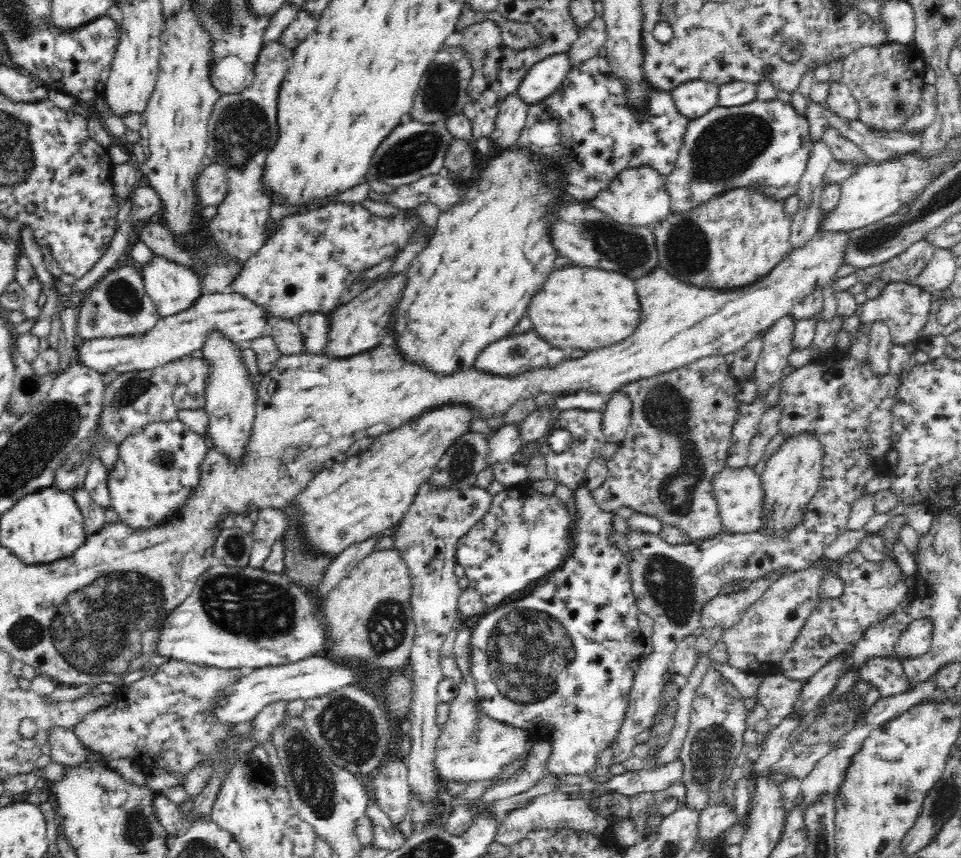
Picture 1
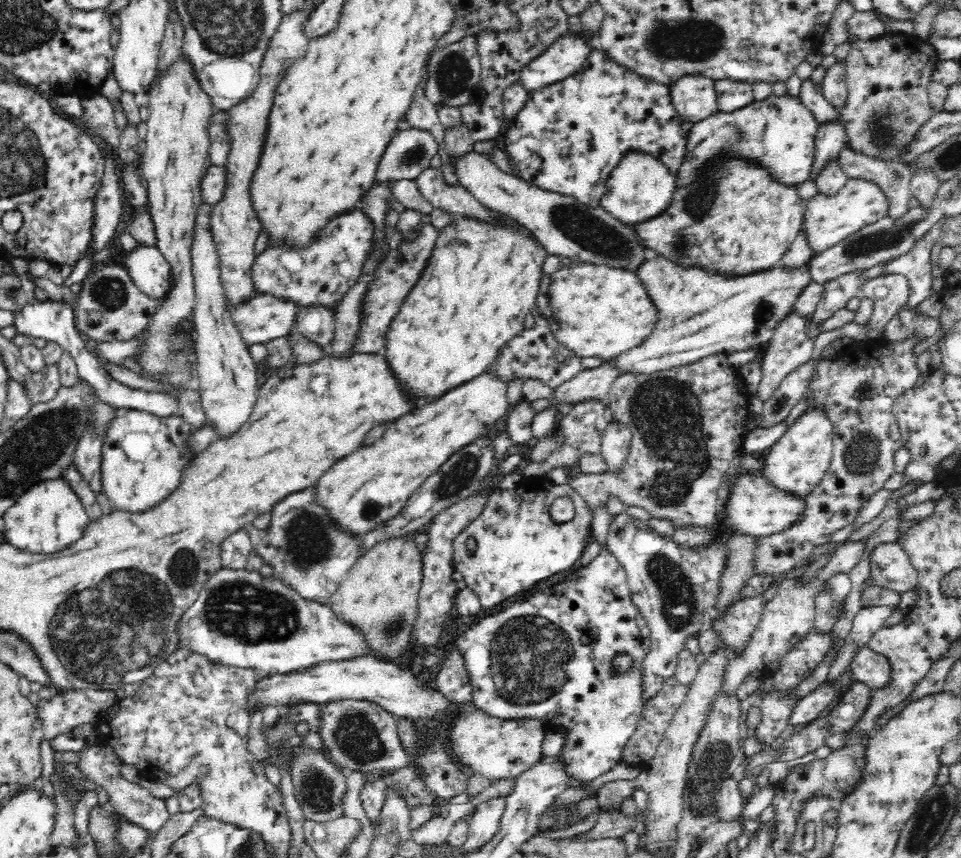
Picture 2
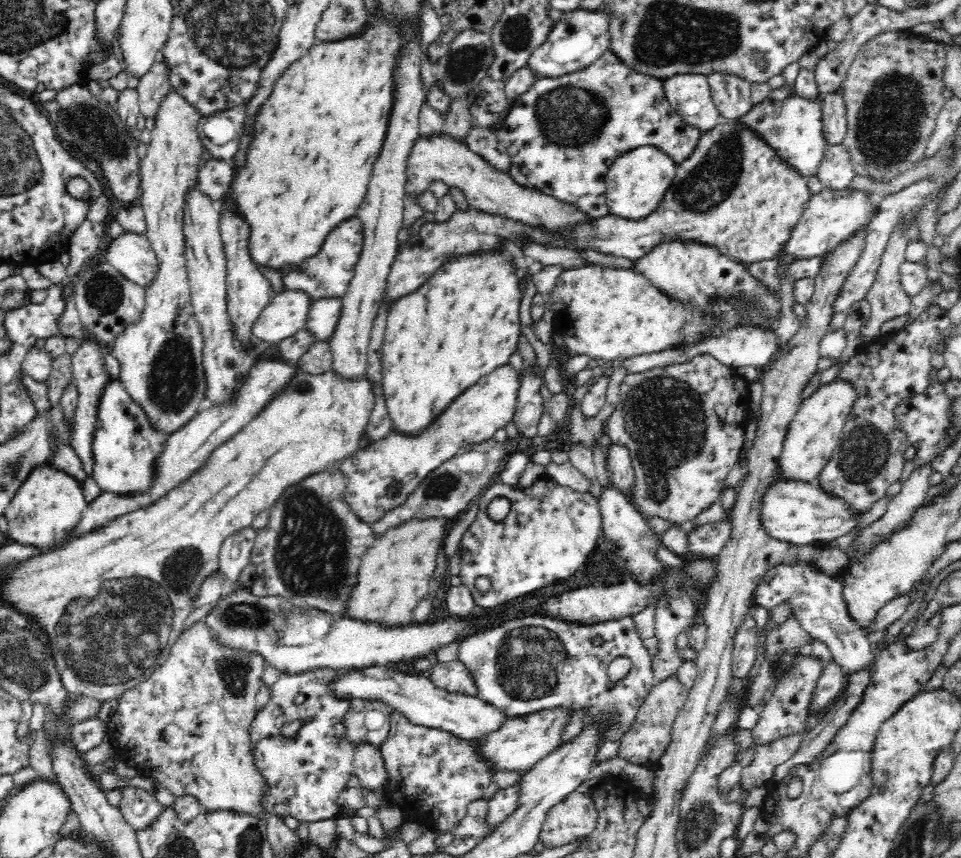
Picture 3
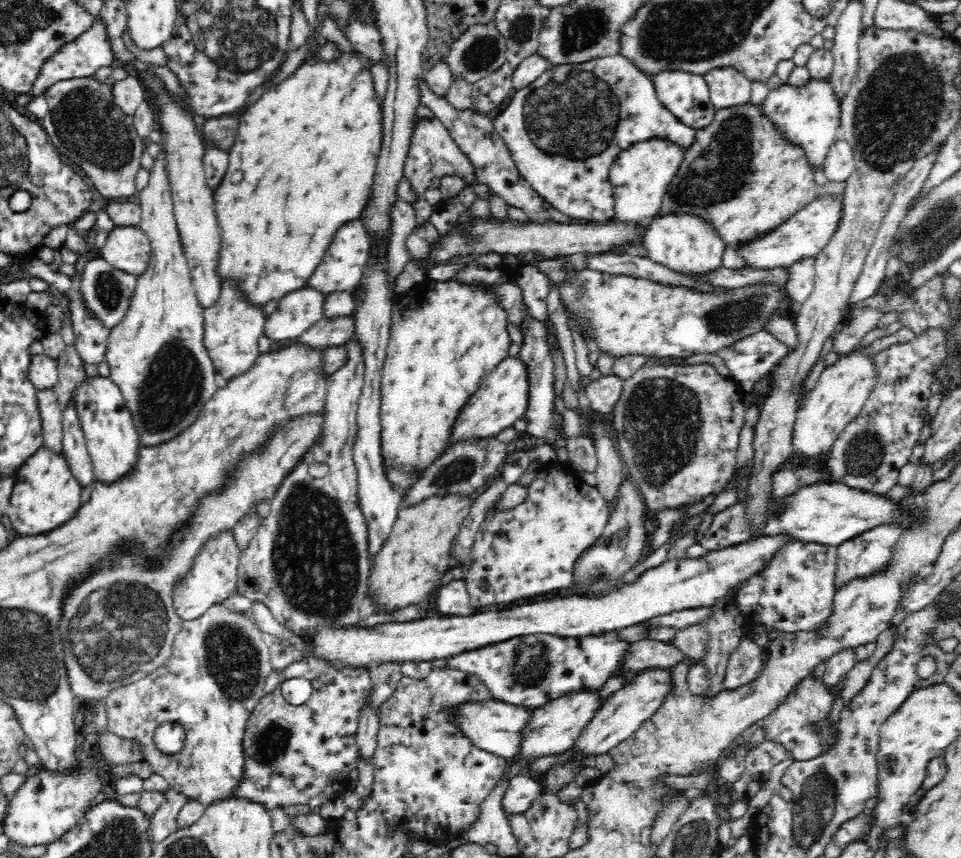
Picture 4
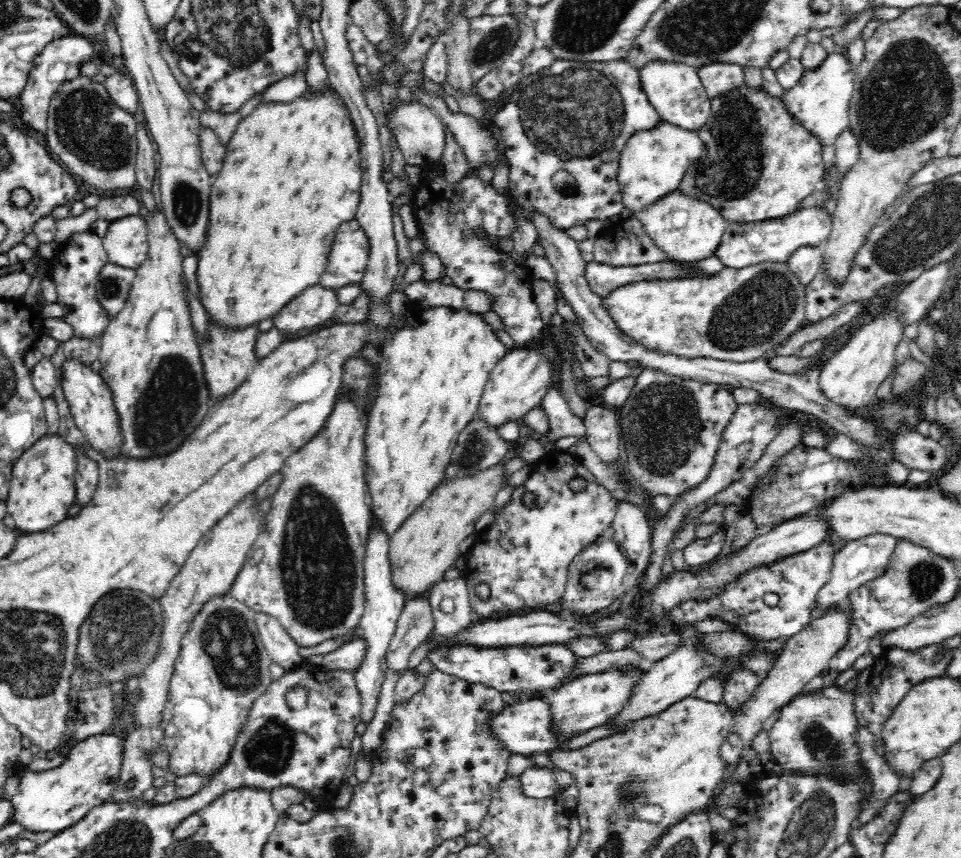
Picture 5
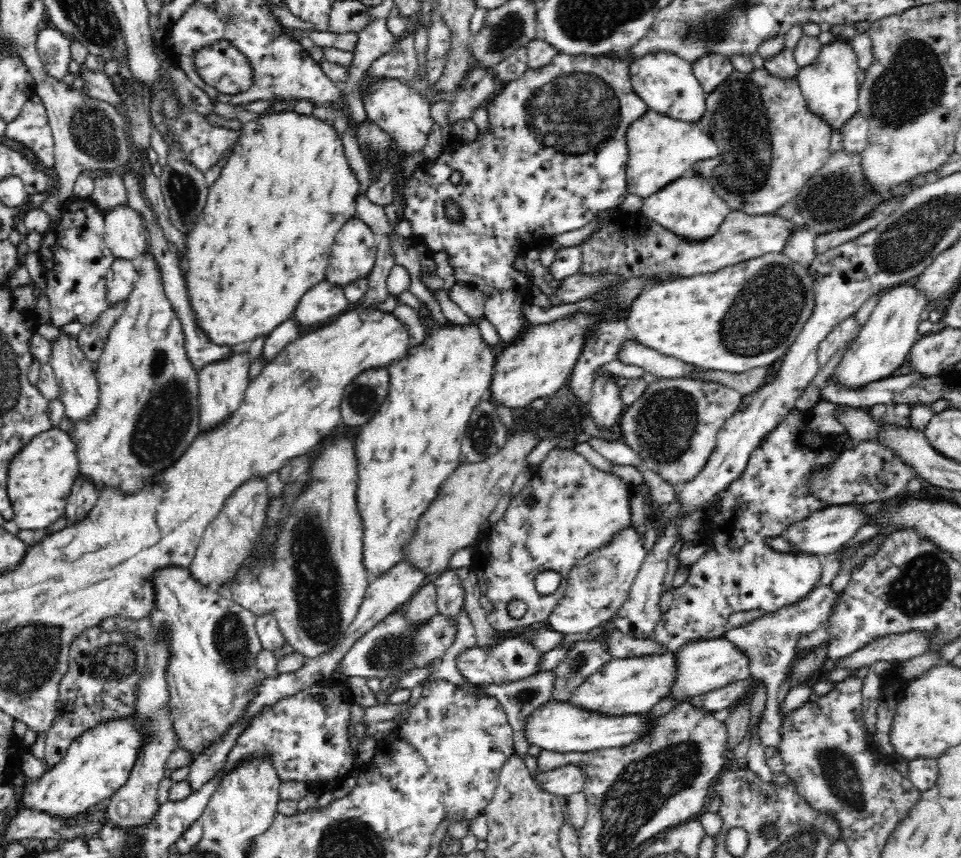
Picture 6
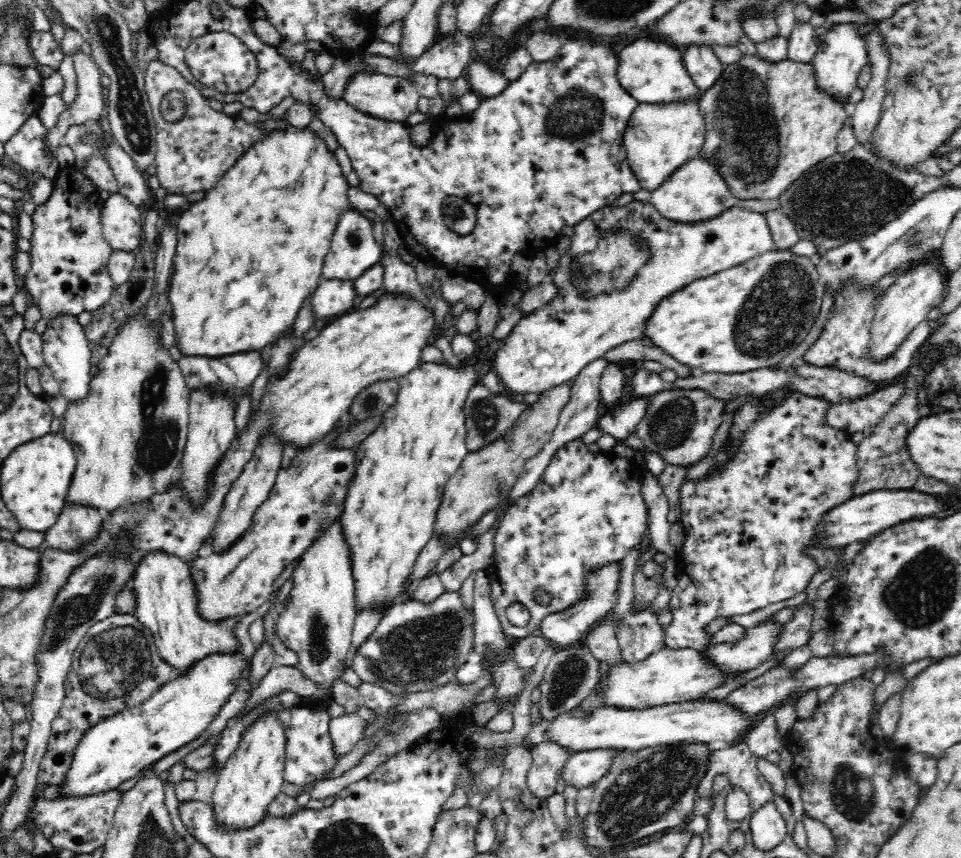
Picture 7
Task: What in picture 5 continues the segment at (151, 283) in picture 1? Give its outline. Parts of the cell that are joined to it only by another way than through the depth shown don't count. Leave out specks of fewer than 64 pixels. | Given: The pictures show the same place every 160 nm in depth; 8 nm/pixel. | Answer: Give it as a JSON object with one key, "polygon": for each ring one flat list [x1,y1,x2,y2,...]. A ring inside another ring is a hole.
{"polygon":[[128,216,109,223,102,238,109,263,135,272,148,256,147,237,142,216]]}

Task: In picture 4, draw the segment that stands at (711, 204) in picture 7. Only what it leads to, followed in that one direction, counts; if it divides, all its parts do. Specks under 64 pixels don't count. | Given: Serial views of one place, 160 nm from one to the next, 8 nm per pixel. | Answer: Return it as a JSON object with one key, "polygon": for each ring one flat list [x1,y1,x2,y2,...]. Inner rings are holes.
{"polygon":[[692,215,654,216,646,228,647,234,643,241,645,256,662,267,678,275,702,279,712,277,725,268,722,261,726,248,724,242,706,225,706,221]]}

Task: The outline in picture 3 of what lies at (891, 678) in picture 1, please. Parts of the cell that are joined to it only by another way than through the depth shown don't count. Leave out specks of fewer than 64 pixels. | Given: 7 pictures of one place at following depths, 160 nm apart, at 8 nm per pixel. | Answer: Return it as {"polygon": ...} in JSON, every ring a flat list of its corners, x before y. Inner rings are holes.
{"polygon":[[794,562,790,566,770,568,758,584,753,602,770,610,788,602,792,613,798,617,800,626,804,627,813,640,824,642,832,653,832,661,839,664,847,674,870,670,875,662,874,646,864,636,860,621,850,615,848,603,844,599,843,586,838,576,820,572,809,564]]}

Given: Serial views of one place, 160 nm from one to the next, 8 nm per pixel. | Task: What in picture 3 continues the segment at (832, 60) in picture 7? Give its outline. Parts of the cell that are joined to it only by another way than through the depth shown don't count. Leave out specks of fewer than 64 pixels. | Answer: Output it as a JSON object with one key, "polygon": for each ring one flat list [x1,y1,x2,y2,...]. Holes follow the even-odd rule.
{"polygon":[[785,84,772,90,763,101,753,105,747,113,737,116,732,121,759,134,761,142,765,142,785,166,793,168,800,176,807,178,817,173,828,147,821,133,820,100,812,102,800,98,795,94,794,87]]}

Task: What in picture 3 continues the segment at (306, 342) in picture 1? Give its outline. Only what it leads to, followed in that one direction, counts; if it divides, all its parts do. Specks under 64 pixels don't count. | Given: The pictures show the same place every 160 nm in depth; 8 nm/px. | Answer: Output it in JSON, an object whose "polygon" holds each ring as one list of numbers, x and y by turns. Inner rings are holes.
{"polygon":[[340,297,314,300,307,310,305,329,317,341,328,341,340,318,340,309]]}

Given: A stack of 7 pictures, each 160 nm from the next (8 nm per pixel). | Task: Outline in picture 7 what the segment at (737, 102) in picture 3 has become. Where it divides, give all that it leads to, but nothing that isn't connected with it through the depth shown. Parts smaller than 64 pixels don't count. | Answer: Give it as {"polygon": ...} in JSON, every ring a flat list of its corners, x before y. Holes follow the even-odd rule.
{"polygon":[[692,46,683,55,688,74,702,92,712,88,724,72,726,65,719,59,712,47]]}

